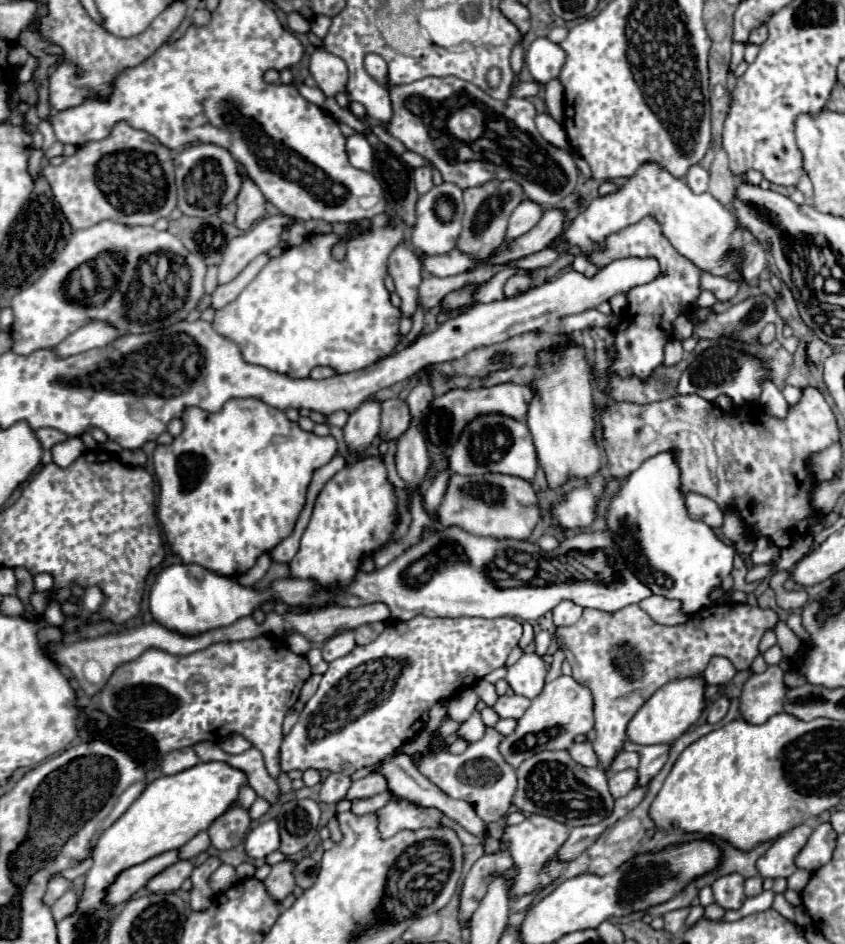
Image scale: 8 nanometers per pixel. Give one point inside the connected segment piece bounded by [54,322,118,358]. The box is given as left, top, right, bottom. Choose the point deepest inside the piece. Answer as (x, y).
(96, 334)

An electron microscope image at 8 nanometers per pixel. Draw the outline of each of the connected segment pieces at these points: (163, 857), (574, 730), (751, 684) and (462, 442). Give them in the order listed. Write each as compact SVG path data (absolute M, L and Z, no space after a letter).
M170 850L164 852L160 856L154 856L138 866L132 866L128 870L124 870L118 880L108 888L106 894L106 902L108 904L122 904L128 902L138 890L142 890L148 884L148 878L154 878L156 874L160 874L160 870L166 870L168 866L172 866L172 862L178 862L178 850Z
M560 676L544 686L544 690L532 700L530 708L518 720L512 734L504 736L500 742L502 758L516 770L520 762L528 760L532 754L544 750L568 750L578 736L586 736L594 728L592 716L592 694L588 688L580 686L570 676Z
M768 666L762 674L752 674L740 694L740 716L748 724L764 724L770 716L782 712L786 694L784 672L780 666Z
M480 414L462 430L460 438L452 444L448 454L448 468L456 474L486 474L498 472L508 476L518 476L528 482L536 474L536 448L530 430L524 422L508 418L504 414Z

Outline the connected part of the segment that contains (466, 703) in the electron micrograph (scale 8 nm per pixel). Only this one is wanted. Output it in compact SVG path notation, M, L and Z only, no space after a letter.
M466 690L460 696L452 698L448 702L448 720L454 722L464 722L470 718L470 714L474 712L474 706L478 702L478 696L474 690Z

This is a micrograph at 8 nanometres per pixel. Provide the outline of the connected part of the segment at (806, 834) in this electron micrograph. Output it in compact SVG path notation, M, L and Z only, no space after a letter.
M800 824L786 834L782 834L778 840L772 842L772 846L766 850L766 854L756 862L756 868L762 878L788 878L796 872L794 858L810 838L812 828L808 824Z

